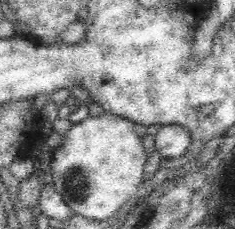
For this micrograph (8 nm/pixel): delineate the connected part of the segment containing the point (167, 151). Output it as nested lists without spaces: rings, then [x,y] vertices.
[[[162,126],[156,134],[156,152],[164,160],[186,156],[190,144],[192,144],[192,136],[182,126]]]

